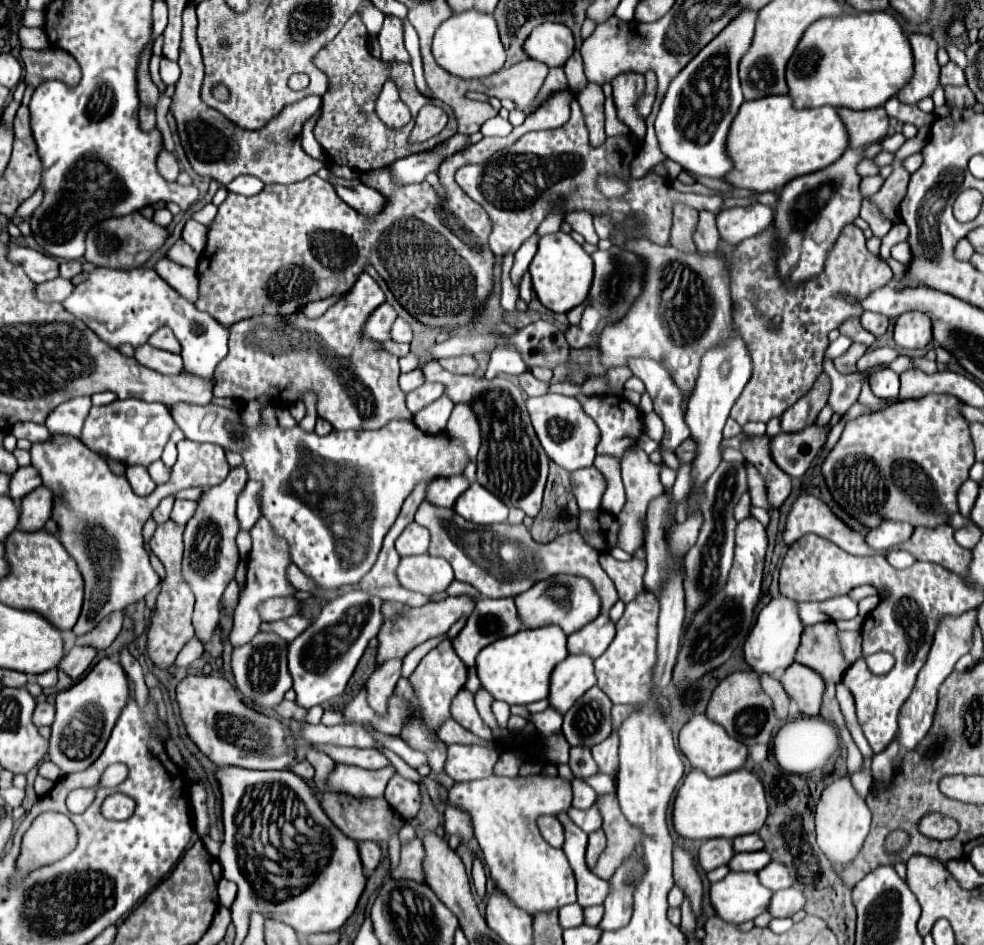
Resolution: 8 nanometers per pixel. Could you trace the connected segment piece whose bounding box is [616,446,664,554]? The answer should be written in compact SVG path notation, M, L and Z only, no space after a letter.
M636 446L636 452L628 452L628 460L624 460L622 464L622 480L624 480L624 488L626 488L626 504L624 510L616 516L618 524L620 524L620 532L618 532L618 548L622 548L628 554L634 554L638 548L644 546L644 526L642 520L646 516L646 508L648 508L648 500L660 496L664 492L660 478L658 478L660 466L652 464L648 460L648 454Z

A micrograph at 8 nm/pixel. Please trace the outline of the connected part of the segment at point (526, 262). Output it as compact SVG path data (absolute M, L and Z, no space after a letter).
M534 234L534 236L530 236L530 238L520 246L520 250L514 254L514 266L512 266L512 270L510 270L510 278L512 278L512 282L514 282L515 286L519 287L522 276L528 272L528 266L530 266L530 262L532 262L536 250L538 250L538 236Z

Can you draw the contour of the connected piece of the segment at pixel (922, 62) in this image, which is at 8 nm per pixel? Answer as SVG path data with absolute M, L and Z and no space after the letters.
M908 36L914 54L914 76L910 84L906 84L898 92L898 100L902 104L918 104L922 98L932 96L936 86L940 84L940 66L936 62L936 42L930 36Z

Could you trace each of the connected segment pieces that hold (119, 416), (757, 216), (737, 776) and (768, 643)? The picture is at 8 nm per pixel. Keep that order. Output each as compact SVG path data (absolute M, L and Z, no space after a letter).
M136 398L116 400L106 406L92 406L90 416L84 424L82 442L94 450L104 452L108 458L124 462L124 464L142 464L150 466L152 462L160 460L162 450L176 428L170 410L164 404L148 404Z
M766 204L734 206L728 210L722 210L716 220L718 220L718 232L724 240L742 242L770 228L774 220L774 210L772 206L766 206Z
M692 770L682 786L678 788L674 800L674 828L680 836L690 840L708 840L708 838L728 838L758 832L768 816L768 806L764 798L764 788L760 778L746 770L734 770L718 778L706 776L702 770Z
M778 594L776 598L770 600L770 604L766 604L760 610L756 624L754 624L752 632L748 634L748 640L744 642L746 662L760 676L774 674L776 670L786 670L794 662L794 654L796 654L796 648L800 644L802 630L804 630L804 624L802 624L800 614L798 614L798 602L788 598L788 596Z

